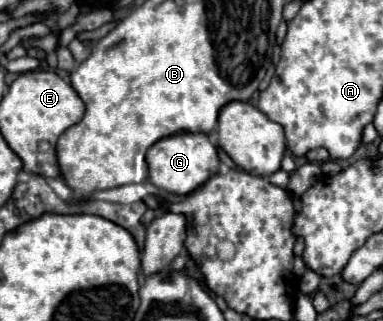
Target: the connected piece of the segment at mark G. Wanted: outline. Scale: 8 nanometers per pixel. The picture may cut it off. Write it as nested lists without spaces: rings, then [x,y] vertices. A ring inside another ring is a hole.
[[[175,133],[163,137],[147,151],[145,159],[149,165],[149,181],[155,187],[175,195],[189,195],[207,179],[211,179],[219,169],[217,147],[211,143],[207,133]]]

